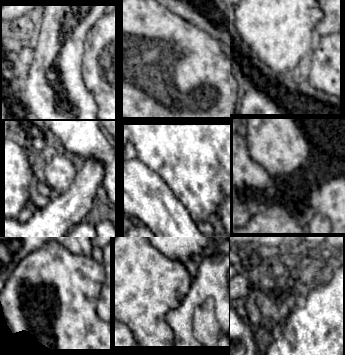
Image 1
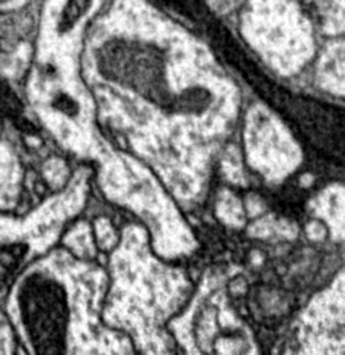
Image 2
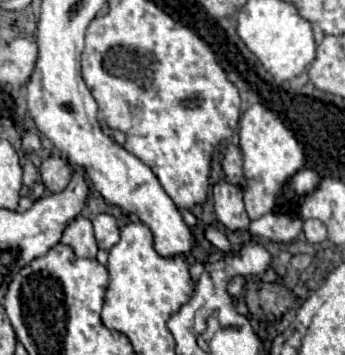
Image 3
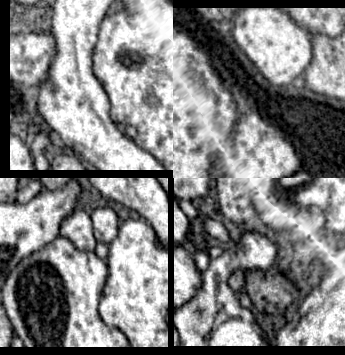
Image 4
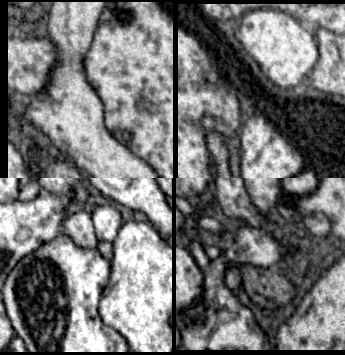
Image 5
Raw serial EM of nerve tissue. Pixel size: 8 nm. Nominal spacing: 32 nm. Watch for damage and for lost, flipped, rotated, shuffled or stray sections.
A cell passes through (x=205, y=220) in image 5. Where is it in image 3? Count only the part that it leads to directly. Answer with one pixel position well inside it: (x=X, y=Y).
(x=219, y=240)

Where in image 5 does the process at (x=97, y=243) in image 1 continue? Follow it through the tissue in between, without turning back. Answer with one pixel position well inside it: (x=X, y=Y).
(x=108, y=222)

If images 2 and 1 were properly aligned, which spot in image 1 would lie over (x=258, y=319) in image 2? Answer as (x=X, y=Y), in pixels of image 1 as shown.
(x=256, y=319)

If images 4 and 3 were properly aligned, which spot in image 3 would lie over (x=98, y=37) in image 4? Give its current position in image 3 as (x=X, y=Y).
(x=85, y=42)

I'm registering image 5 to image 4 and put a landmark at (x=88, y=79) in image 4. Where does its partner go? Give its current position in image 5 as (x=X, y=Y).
(x=82, y=85)

